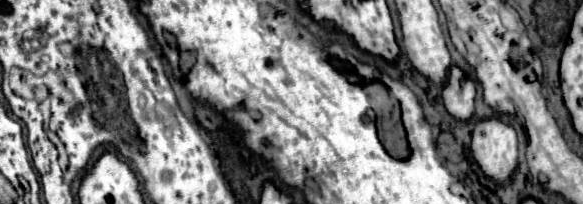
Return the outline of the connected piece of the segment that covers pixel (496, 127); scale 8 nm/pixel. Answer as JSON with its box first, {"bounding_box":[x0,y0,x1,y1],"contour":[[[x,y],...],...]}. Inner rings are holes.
{"bounding_box":[471,119,517,183],"contour":[[[479,119],[471,151],[481,171],[497,183],[507,183],[517,167],[517,133],[503,119]]]}

